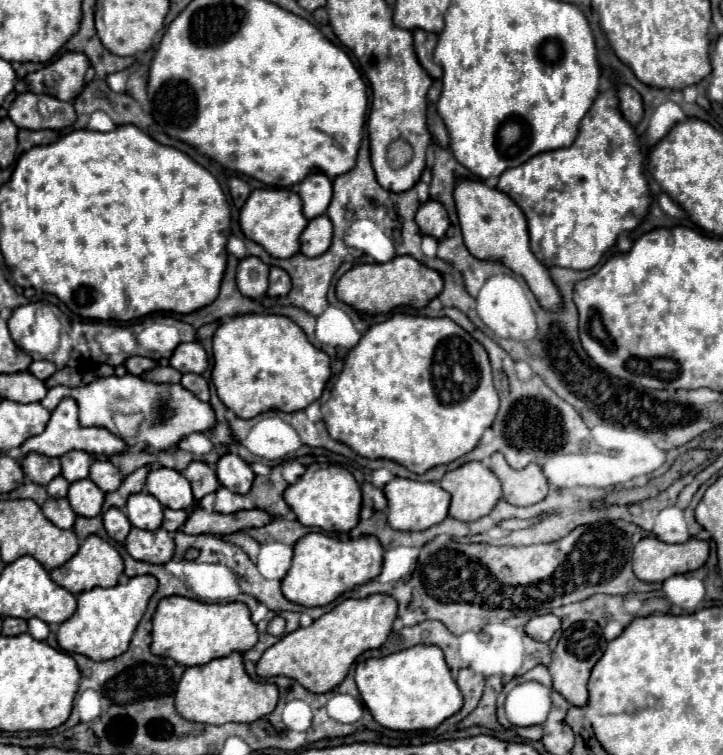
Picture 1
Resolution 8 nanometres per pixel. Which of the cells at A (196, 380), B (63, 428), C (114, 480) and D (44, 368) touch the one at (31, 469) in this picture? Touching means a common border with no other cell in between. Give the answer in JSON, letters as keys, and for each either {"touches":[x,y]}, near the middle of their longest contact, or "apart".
{"A":"apart","B":{"touches":[40,454]},"C":"apart","D":"apart"}

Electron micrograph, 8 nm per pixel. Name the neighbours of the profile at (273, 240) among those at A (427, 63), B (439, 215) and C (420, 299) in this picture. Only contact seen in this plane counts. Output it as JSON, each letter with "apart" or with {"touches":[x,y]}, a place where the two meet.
{"A":"apart","B":"apart","C":"apart"}

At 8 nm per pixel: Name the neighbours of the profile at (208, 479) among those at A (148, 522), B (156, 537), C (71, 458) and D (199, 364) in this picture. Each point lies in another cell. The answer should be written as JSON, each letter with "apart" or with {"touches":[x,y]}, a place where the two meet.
{"A":"apart","B":"apart","C":"apart","D":"apart"}

